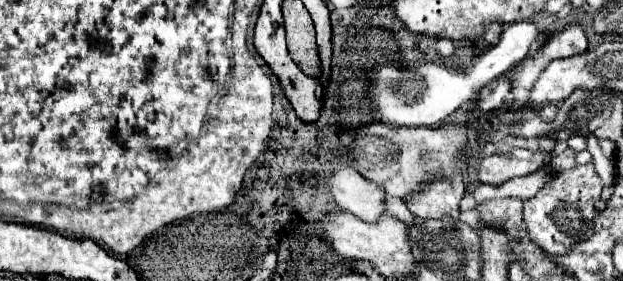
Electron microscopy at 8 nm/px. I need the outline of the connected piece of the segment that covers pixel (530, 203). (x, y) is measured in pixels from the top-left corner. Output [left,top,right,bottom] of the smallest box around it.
[523,162,603,256]

